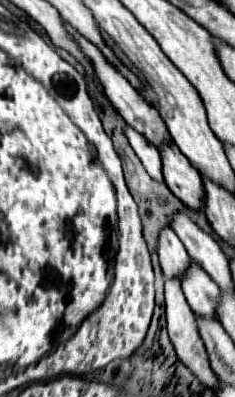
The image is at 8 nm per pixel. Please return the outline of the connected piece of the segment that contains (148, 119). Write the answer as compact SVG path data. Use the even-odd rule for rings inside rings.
M66 24L66 30L74 36L74 40L82 46L82 50L84 50L84 54L92 60L92 64L94 64L94 68L96 68L96 72L98 72L98 78L100 78L100 82L104 84L104 88L106 88L106 96L108 96L108 100L112 102L112 106L120 112L120 116L126 120L126 124L132 128L134 126L134 130L136 132L140 132L140 134L144 134L144 136L148 136L148 140L152 140L152 144L160 150L160 146L162 146L162 140L166 140L166 136L170 136L168 132L166 132L166 124L162 124L162 118L158 116L158 110L154 108L154 106L150 106L130 84L128 84L128 80L124 78L124 76L118 76L118 72L116 72L116 68L114 66L110 66L106 60L104 60L104 56L98 52L98 48L92 44L92 42L88 42L84 36L80 36L70 24Z

